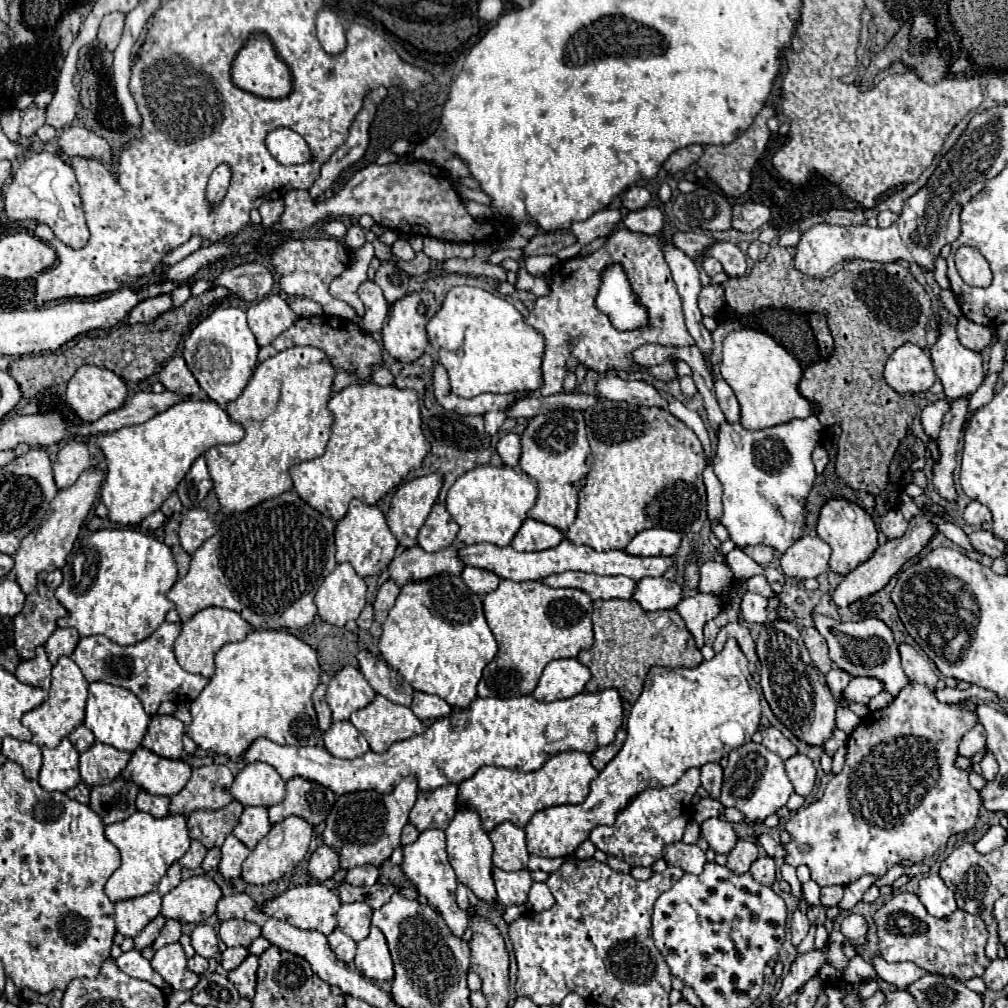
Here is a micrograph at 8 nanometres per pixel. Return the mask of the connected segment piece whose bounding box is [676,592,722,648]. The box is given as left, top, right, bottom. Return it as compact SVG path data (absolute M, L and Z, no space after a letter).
M698 592L696 596L688 596L684 598L678 606L676 612L684 618L688 630L692 632L692 636L698 640L698 648L702 648L704 644L704 636L702 636L702 628L708 620L716 618L718 612L722 608L722 598L714 596L714 594L702 594Z

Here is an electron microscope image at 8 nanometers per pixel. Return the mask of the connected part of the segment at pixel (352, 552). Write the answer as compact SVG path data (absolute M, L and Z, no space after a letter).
M360 500L350 502L348 514L336 524L334 536L336 536L336 560L350 562L362 578L380 574L382 570L386 570L394 558L396 548L398 548L398 540L390 532L382 510L378 506L368 506Z

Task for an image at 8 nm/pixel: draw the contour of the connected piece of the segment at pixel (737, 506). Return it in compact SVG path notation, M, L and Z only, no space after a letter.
M816 416L796 418L764 430L746 430L740 424L722 422L718 428L718 448L714 456L714 474L724 486L724 516L730 540L738 546L768 544L784 554L804 536L806 496L814 484L816 470L812 452L820 440L820 422Z

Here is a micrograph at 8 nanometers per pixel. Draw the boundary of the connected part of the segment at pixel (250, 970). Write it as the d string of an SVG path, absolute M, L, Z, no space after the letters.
M248 956L238 968L228 972L228 980L238 988L240 996L254 998L256 988L256 970L258 970L258 956Z

